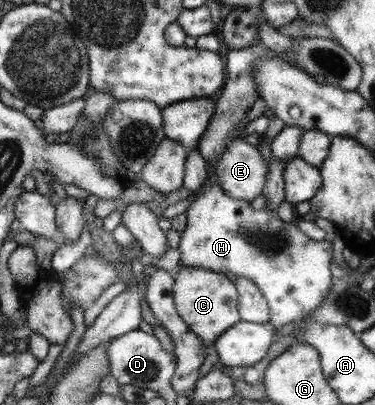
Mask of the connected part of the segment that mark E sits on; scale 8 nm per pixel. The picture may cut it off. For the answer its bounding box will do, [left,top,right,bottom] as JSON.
[215,137,268,203]

